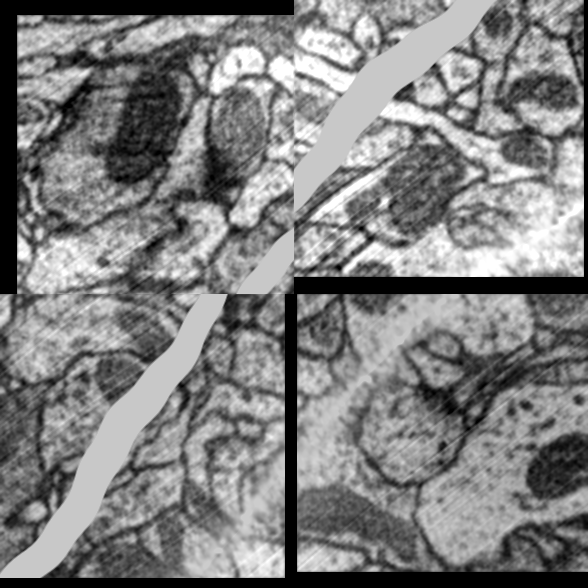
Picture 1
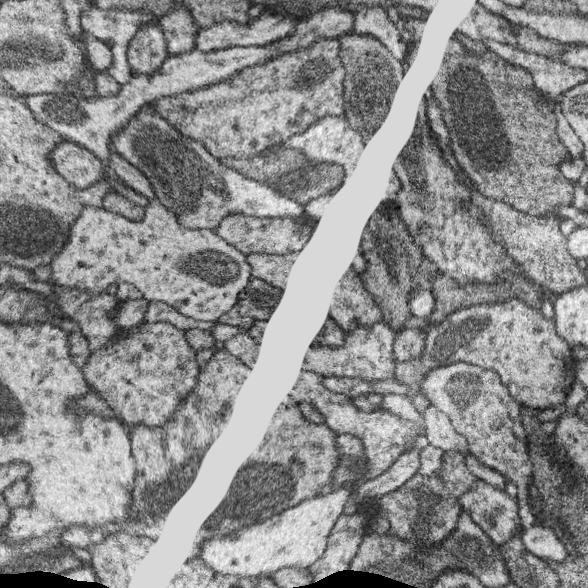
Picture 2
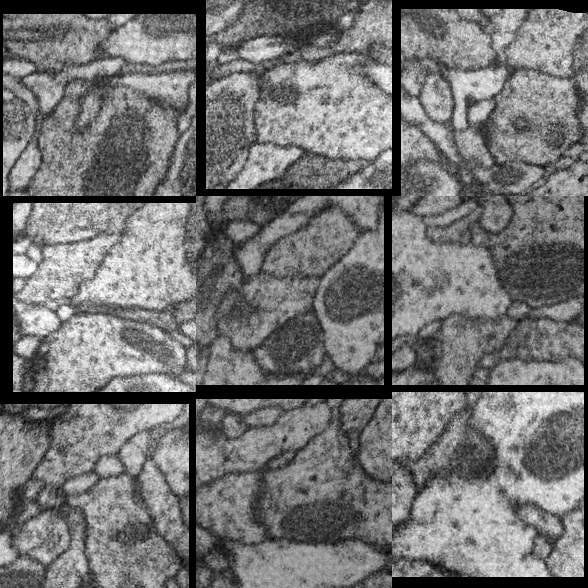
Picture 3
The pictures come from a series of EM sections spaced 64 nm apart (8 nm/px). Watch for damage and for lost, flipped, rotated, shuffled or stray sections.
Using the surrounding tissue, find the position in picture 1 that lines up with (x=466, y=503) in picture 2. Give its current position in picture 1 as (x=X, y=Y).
(x=130, y=516)

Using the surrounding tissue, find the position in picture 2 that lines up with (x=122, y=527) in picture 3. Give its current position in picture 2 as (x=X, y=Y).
(x=433, y=490)

